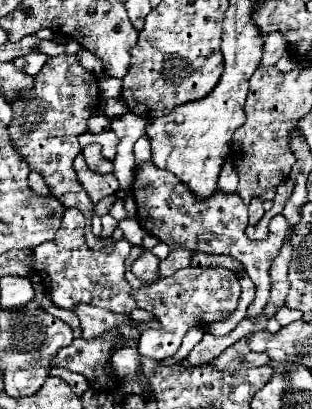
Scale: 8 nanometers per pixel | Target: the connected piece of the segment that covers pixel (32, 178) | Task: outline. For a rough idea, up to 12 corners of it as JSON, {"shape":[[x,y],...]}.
{"shape":[[29,173],[29,189],[47,197],[49,189],[39,173]]}

